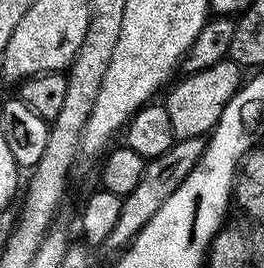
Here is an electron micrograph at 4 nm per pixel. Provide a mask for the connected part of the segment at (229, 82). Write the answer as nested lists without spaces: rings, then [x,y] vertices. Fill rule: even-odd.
[[[230,60],[213,64],[213,68],[205,68],[201,72],[183,76],[183,79],[171,91],[170,89],[166,91],[168,94],[165,99],[176,139],[201,138],[210,135],[215,125],[221,120],[221,112],[225,112],[229,100],[233,100],[233,96],[239,91],[244,81],[244,67]]]

